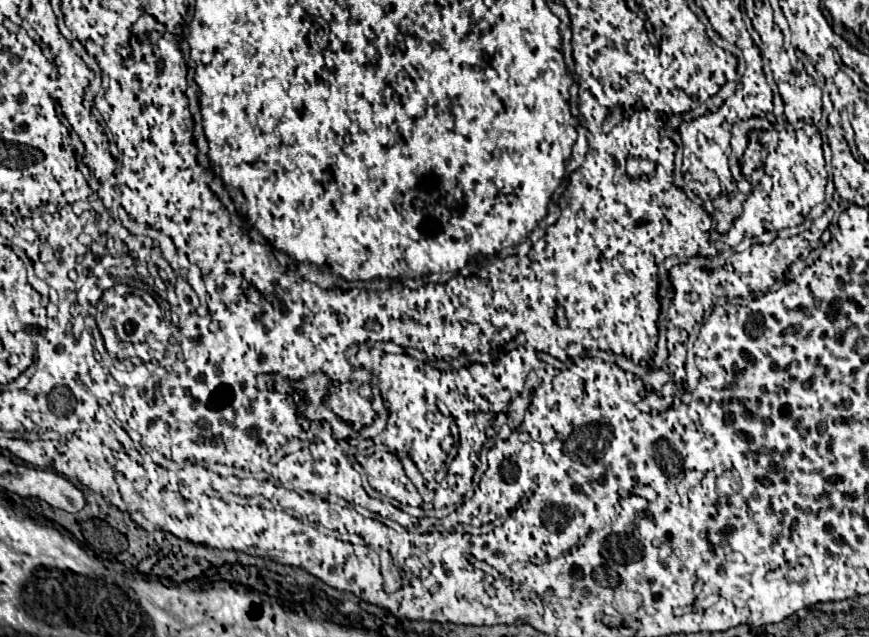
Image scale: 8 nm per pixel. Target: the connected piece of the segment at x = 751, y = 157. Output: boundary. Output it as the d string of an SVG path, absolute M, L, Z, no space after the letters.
M750 132L750 142L740 161L741 174L745 180L751 182L753 172L763 165L761 159L762 144L758 141L758 133Z

